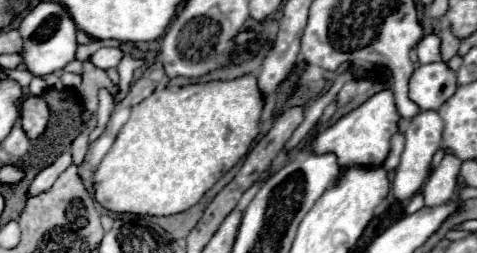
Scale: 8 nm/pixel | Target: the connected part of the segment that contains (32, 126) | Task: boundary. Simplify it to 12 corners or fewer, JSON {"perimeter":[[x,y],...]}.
{"perimeter":[[40,96],[20,112],[30,140],[44,132],[50,110]]}

